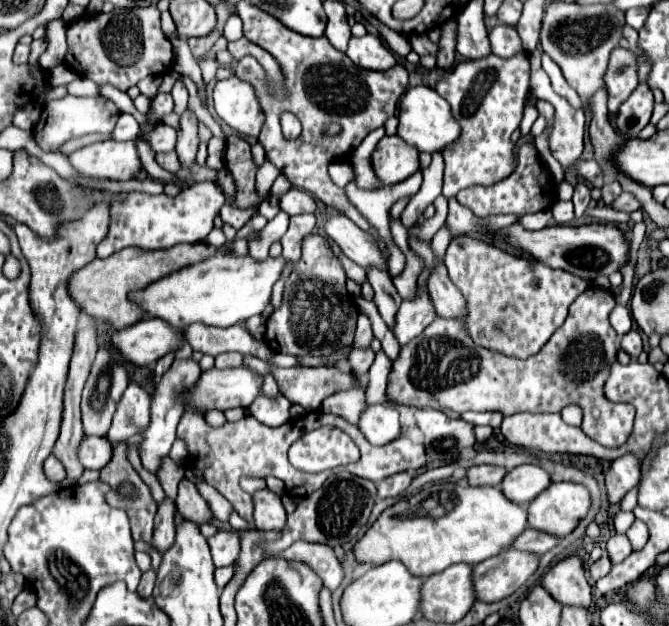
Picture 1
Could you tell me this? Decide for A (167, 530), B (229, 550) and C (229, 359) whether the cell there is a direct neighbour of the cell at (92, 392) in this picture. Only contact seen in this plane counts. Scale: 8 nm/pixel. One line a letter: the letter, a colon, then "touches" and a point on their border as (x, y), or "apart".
A: apart
B: apart
C: apart

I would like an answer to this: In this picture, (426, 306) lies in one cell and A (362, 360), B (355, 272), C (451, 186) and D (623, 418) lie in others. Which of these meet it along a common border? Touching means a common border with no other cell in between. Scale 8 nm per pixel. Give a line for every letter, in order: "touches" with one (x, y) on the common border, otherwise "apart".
A: apart
B: apart
C: apart
D: touches (420, 332)

